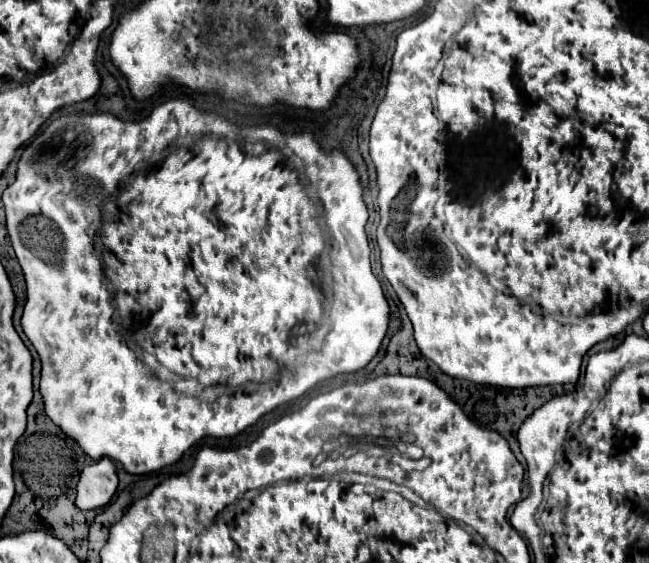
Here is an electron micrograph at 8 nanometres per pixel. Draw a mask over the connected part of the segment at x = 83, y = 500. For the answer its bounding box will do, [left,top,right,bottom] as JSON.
[77,459,117,509]

